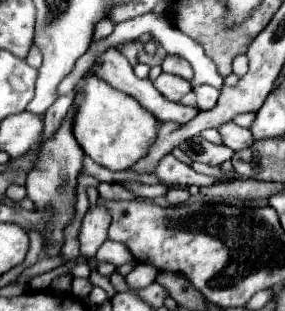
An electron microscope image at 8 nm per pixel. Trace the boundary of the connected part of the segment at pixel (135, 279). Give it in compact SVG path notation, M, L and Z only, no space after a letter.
M137 263L134 266L132 272L126 276L126 282L132 286L132 288L146 288L148 284L154 282L158 270L150 264Z

